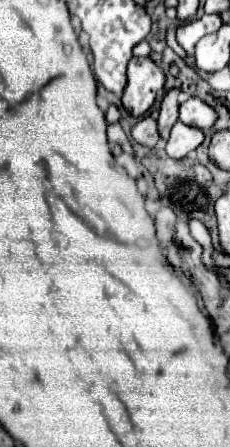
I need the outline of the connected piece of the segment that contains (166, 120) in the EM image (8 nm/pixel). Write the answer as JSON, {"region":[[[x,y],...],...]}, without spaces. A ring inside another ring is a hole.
{"region":[[[170,90],[166,92],[162,106],[160,106],[160,118],[158,118],[158,132],[162,140],[168,140],[170,128],[178,120],[178,94],[180,90]]]}

